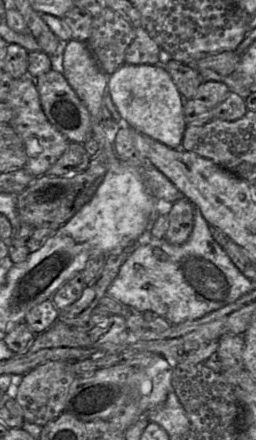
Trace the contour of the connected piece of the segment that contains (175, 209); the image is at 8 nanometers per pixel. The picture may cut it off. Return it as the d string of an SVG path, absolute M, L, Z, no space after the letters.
M180 197L167 207L168 228L164 239L172 245L181 245L189 238L194 226L194 205Z

